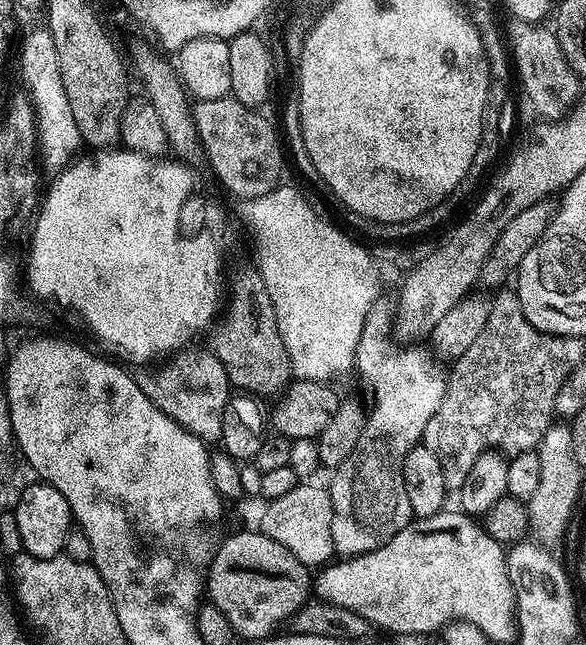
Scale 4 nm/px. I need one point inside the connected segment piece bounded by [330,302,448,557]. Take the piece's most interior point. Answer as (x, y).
(369, 500)

